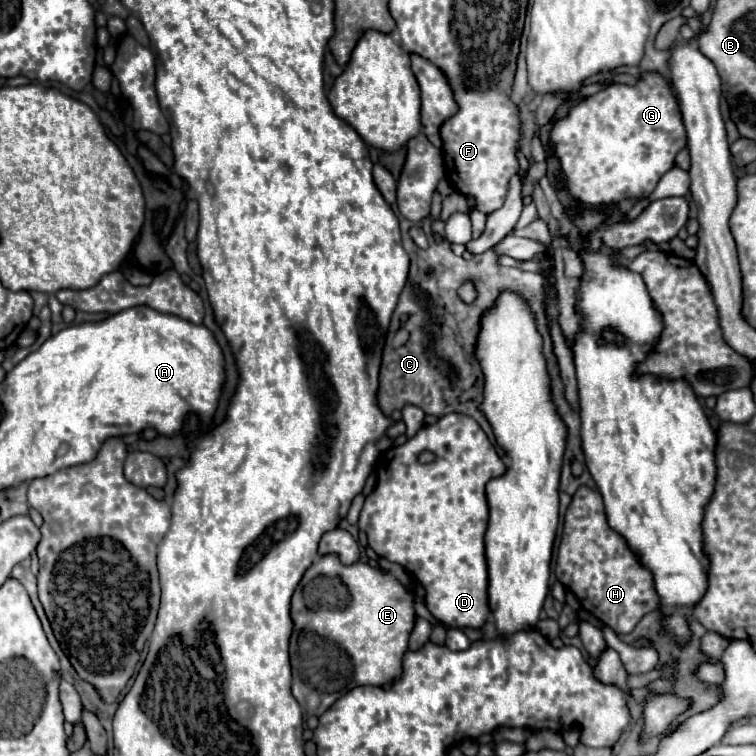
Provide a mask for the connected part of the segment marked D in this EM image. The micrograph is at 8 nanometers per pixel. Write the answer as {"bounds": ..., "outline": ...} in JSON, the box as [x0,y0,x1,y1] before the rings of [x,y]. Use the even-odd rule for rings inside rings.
{"bounds":[359,416,505,628],"outline":[[[443,416],[433,426],[423,426],[405,444],[383,452],[377,458],[377,486],[365,498],[359,528],[367,532],[369,546],[377,556],[405,566],[427,590],[429,612],[451,628],[481,628],[489,616],[489,574],[485,560],[483,536],[487,530],[487,480],[501,476],[505,464],[497,456],[495,448],[487,440],[479,424],[469,416]],[[433,450],[437,460],[431,464],[419,464],[419,454]]]}

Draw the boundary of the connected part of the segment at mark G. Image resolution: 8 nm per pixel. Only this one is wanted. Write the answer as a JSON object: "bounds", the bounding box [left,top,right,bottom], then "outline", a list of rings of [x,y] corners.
{"bounds":[551,72,687,206],"outline":[[[649,72],[637,86],[613,84],[573,106],[567,118],[555,122],[551,144],[573,200],[609,206],[631,196],[647,198],[659,178],[673,168],[677,152],[687,144],[687,134],[669,84]]]}

